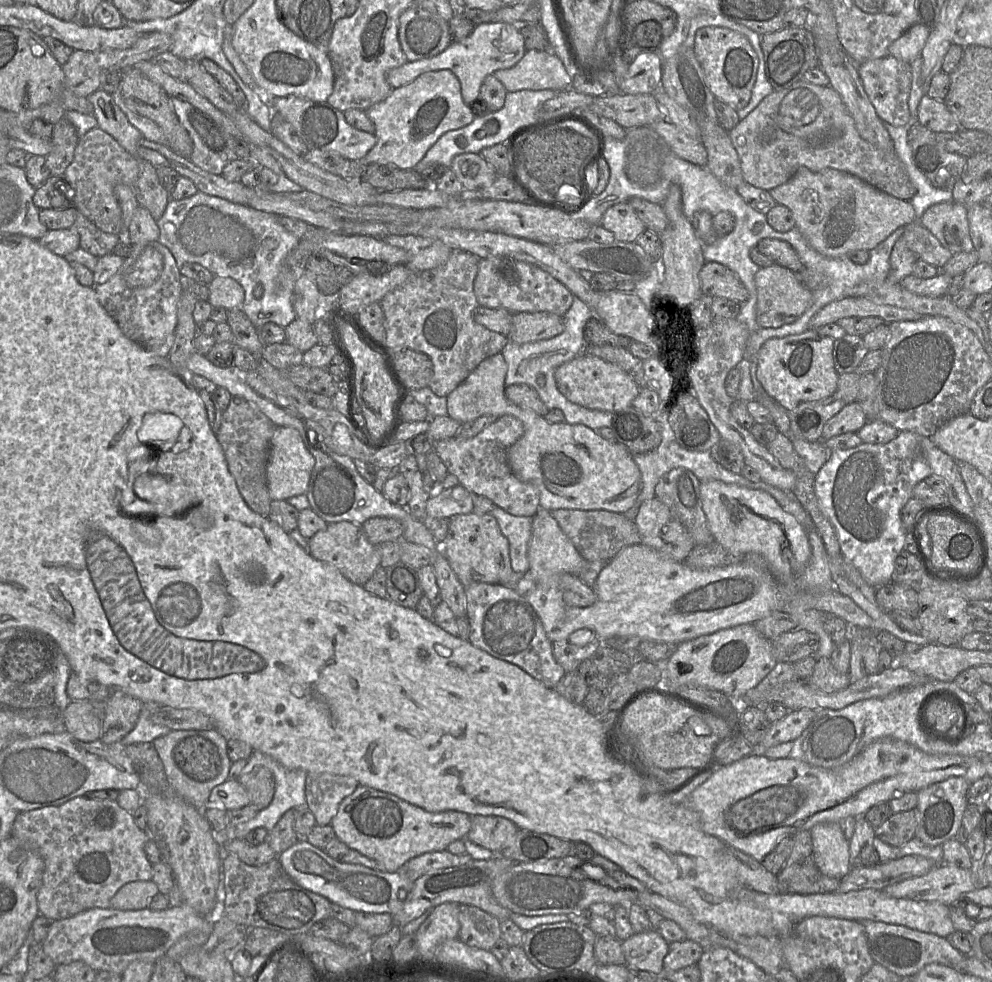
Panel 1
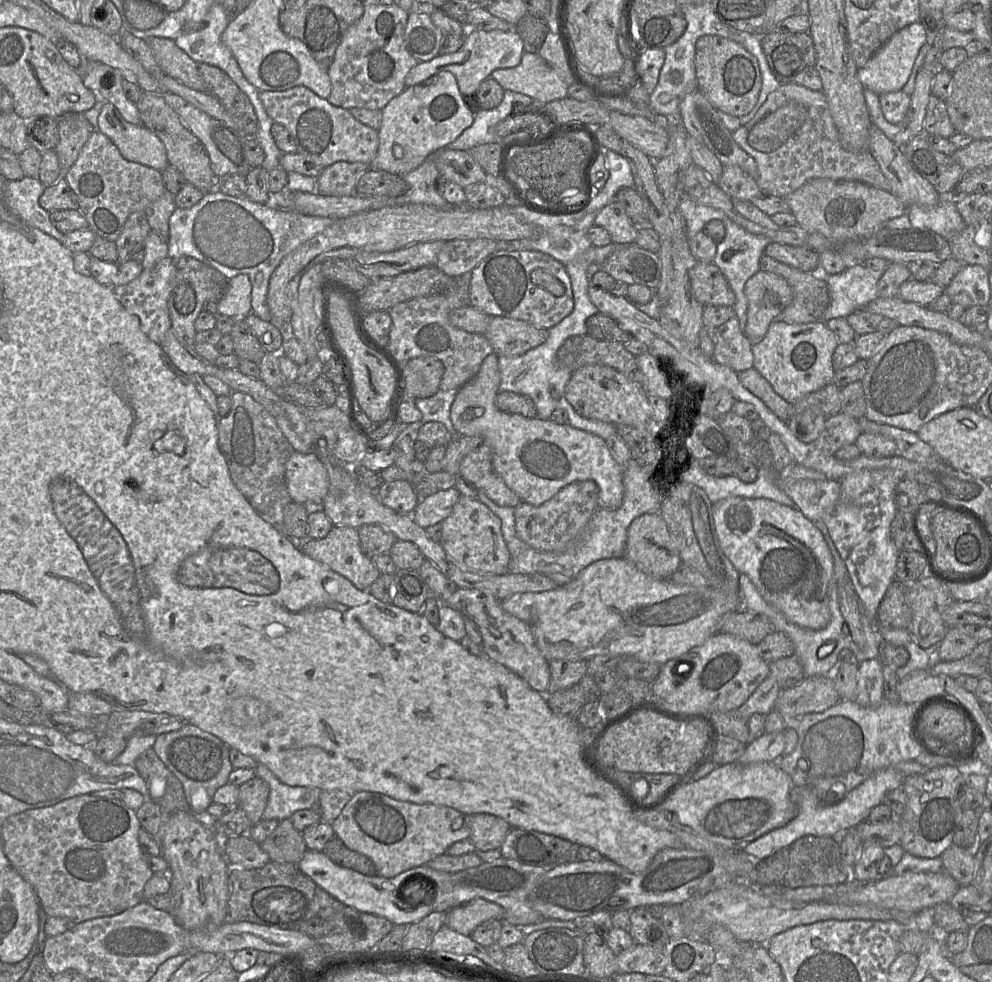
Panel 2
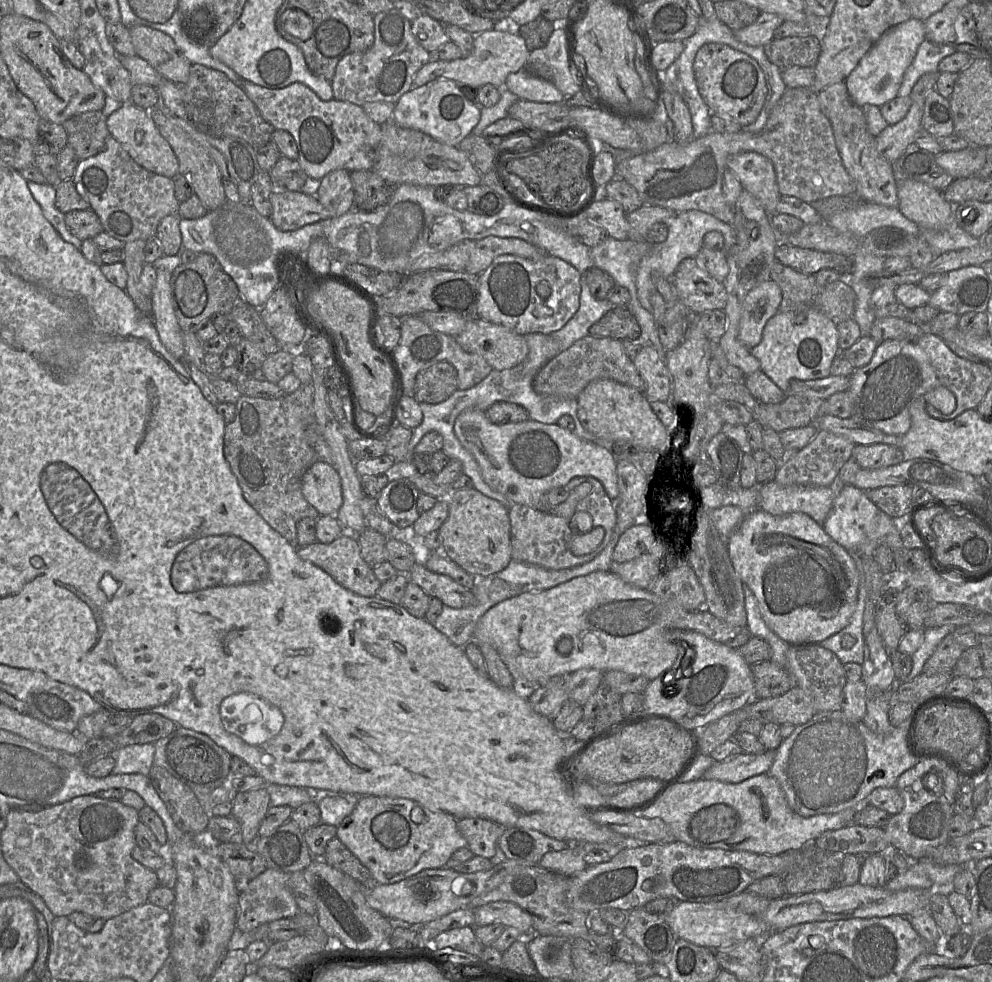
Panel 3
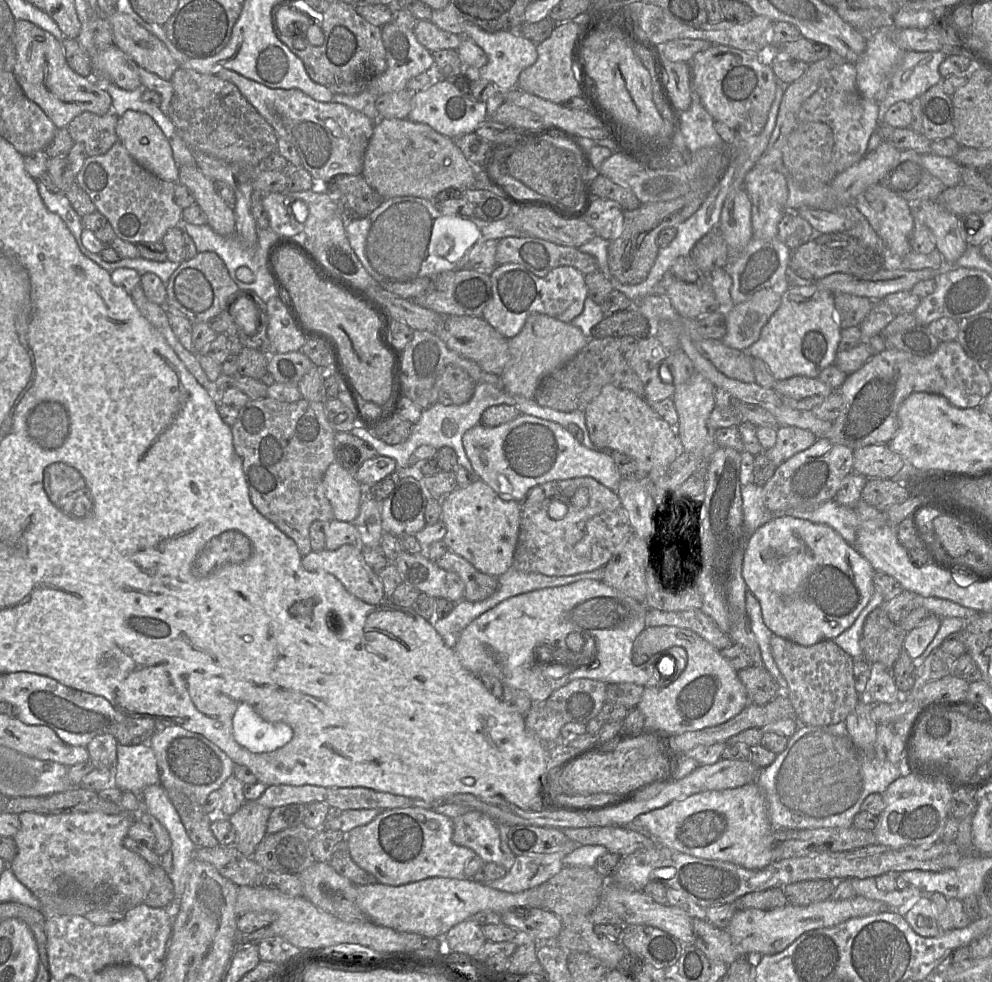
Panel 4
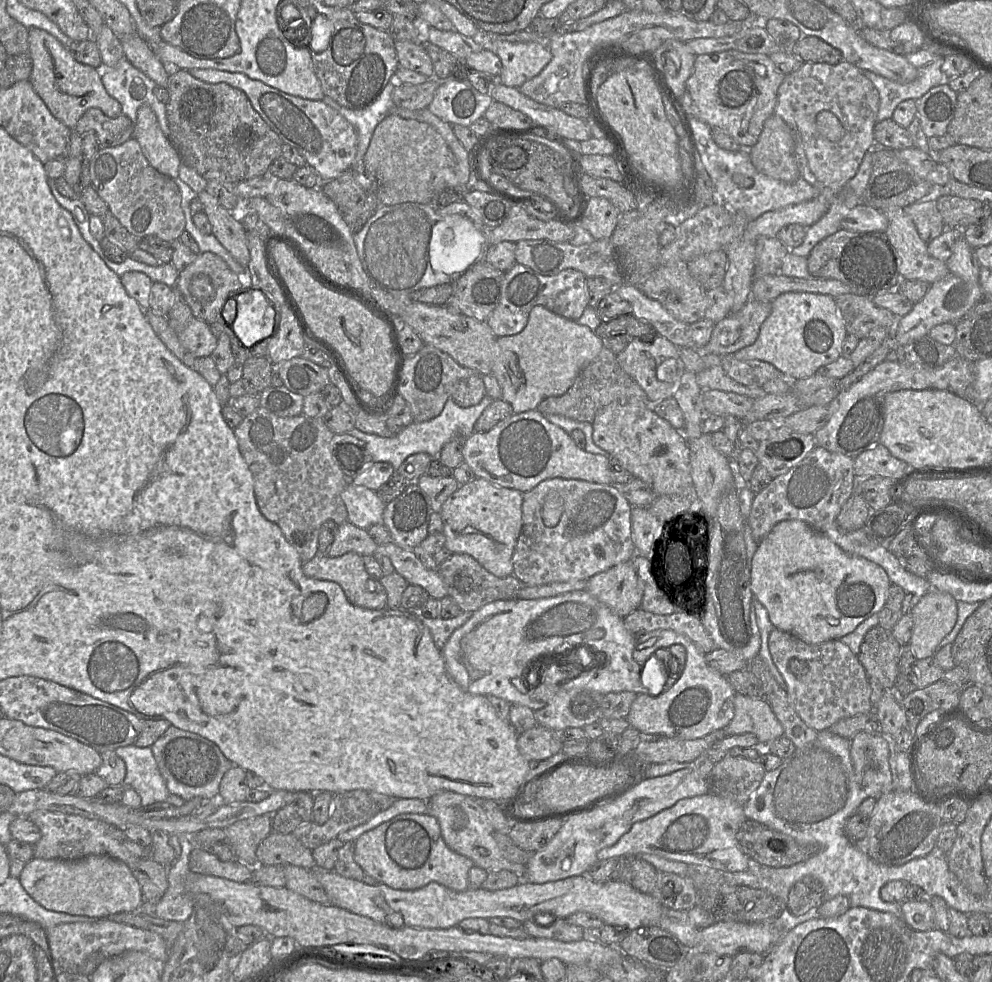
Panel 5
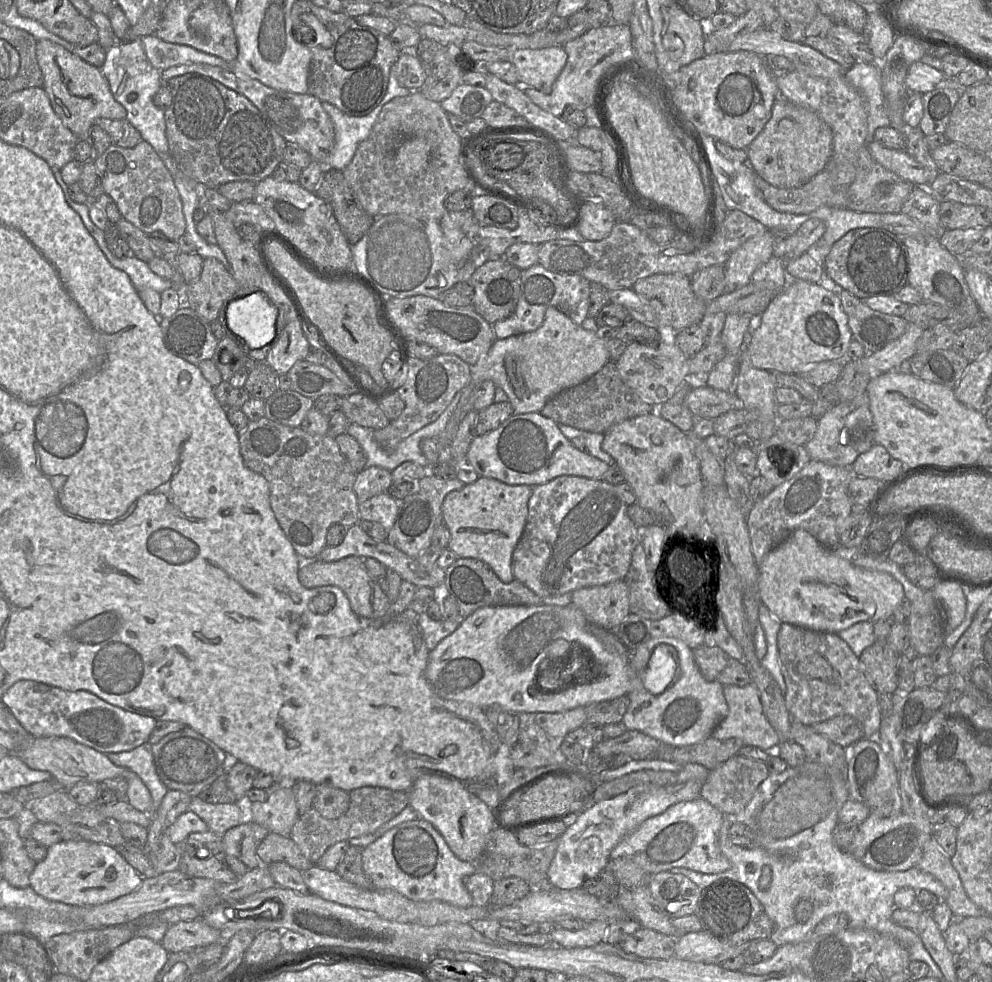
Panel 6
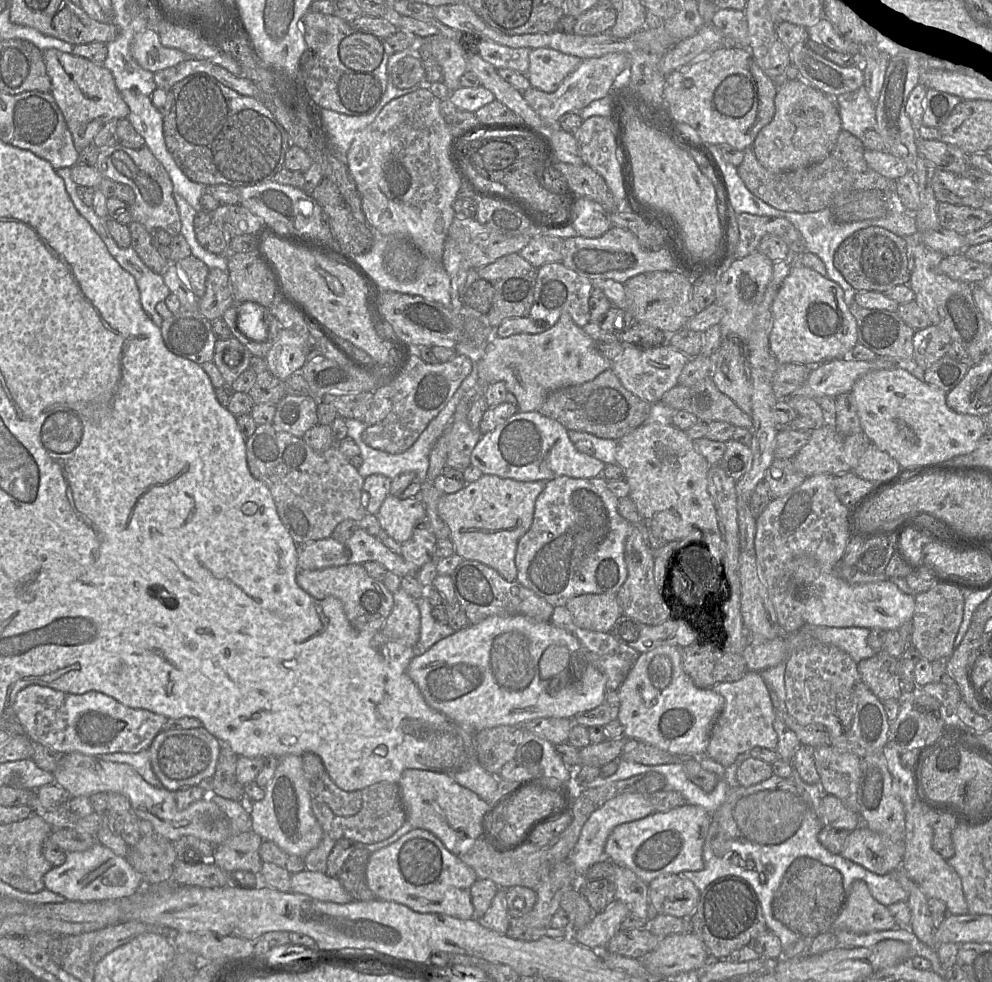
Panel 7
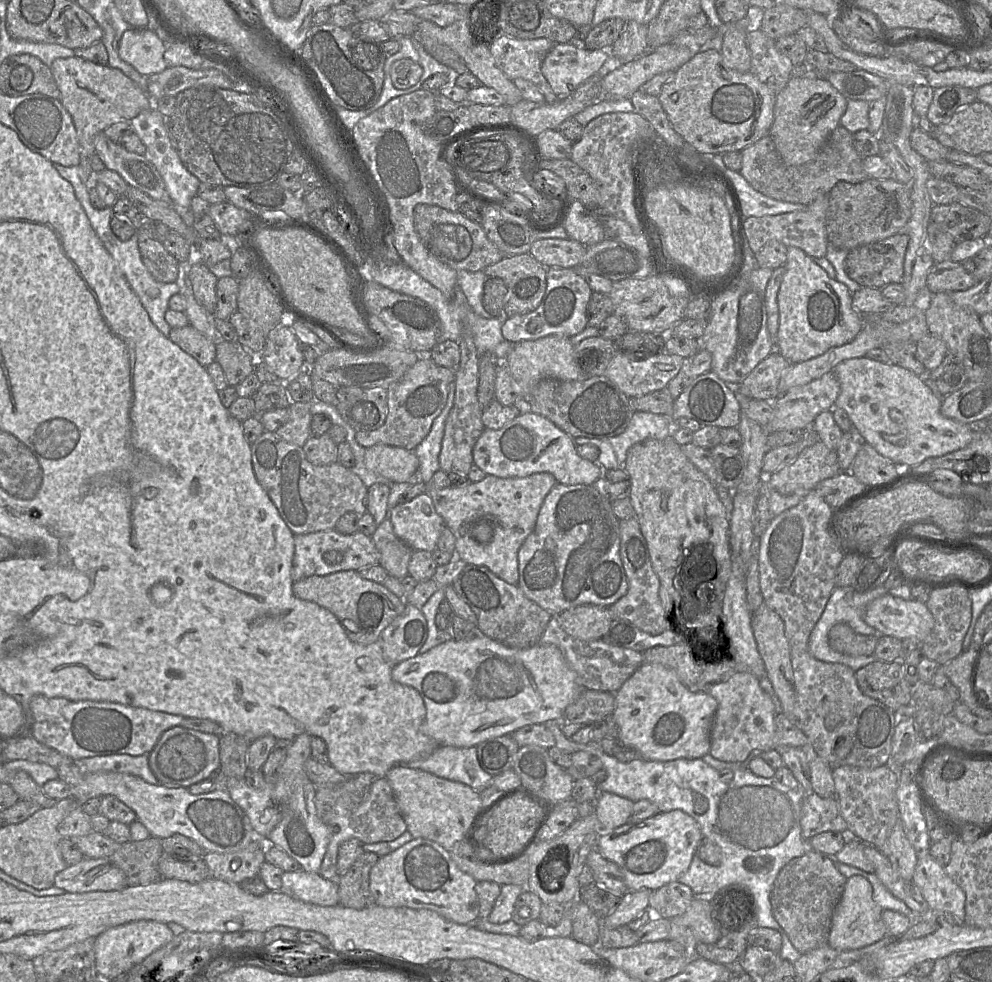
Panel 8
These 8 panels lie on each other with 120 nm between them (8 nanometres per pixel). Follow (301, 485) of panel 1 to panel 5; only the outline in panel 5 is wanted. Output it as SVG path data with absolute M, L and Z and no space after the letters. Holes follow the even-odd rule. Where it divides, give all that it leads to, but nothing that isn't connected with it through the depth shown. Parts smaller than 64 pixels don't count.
M349 482L342 491L341 498L347 509L348 522L366 530L382 523L386 504L376 491Z

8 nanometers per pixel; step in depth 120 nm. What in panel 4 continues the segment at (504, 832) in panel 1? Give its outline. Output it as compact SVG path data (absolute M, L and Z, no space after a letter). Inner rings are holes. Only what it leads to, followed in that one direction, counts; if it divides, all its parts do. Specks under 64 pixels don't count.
M471 810L453 818L452 841L473 850L484 862L503 865L507 872L512 862L507 862L500 848L498 823L478 810Z

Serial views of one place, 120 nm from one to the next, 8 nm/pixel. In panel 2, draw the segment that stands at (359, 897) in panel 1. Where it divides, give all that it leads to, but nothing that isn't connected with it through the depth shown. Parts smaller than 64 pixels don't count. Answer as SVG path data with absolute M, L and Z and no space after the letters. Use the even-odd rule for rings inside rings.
M308 849L297 866L306 877L344 905L384 917L394 925L413 924L428 916L432 912L432 887L440 886L451 878L451 873L434 870L427 864L406 870L393 878L367 876L335 864L323 851Z

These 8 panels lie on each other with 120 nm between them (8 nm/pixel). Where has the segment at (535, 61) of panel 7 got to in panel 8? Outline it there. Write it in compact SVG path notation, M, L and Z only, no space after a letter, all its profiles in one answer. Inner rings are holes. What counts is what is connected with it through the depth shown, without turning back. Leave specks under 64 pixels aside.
M555 43L541 65L552 90L566 97L594 75L615 62L608 50L590 50L578 43Z

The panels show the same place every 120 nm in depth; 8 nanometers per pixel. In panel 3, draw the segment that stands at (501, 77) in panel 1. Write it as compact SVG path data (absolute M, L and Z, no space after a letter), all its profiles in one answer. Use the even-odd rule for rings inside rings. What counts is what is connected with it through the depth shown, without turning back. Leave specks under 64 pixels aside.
M525 69L507 76L504 88L519 99L540 103L563 103L566 97L550 81L534 76Z

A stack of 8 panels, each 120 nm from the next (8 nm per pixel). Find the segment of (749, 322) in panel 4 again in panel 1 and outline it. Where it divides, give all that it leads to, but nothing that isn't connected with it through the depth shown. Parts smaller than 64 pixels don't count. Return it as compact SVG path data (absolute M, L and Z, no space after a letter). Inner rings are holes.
M778 264L760 268L754 282L757 315L781 314L799 318L812 304L812 292L795 272Z

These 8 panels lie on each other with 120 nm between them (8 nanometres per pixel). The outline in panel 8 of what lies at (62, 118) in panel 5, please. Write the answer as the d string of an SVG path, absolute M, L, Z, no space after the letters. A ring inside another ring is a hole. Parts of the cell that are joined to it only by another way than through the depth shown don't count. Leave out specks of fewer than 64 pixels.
M81 57L57 58L49 66L60 91L59 101L70 114L80 146L80 177L87 190L98 184L97 173L91 168L97 134L117 122L129 122L144 110L154 108L153 100L137 83L120 70L95 64Z

